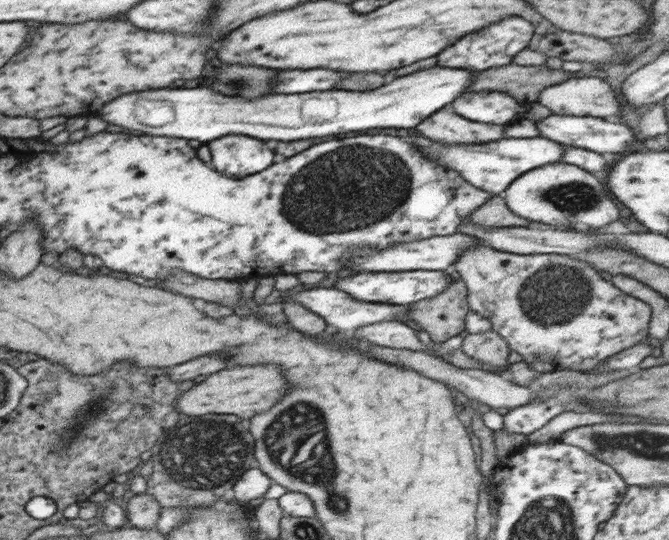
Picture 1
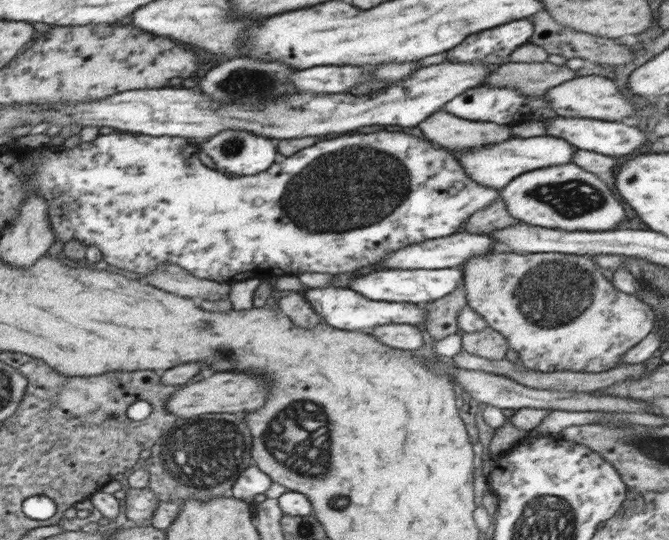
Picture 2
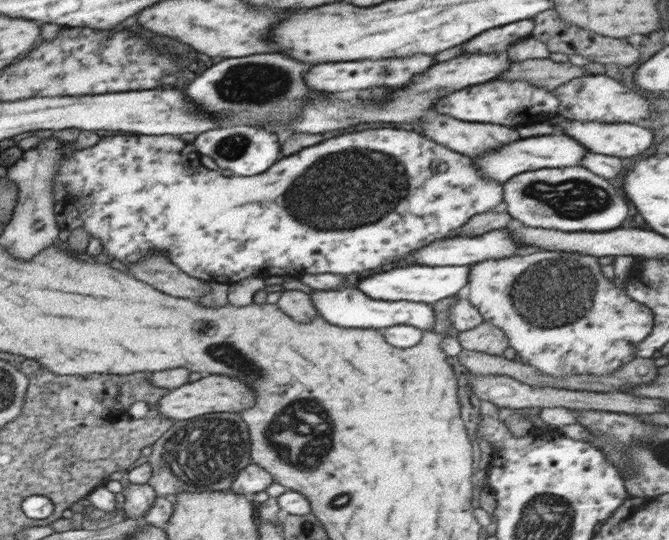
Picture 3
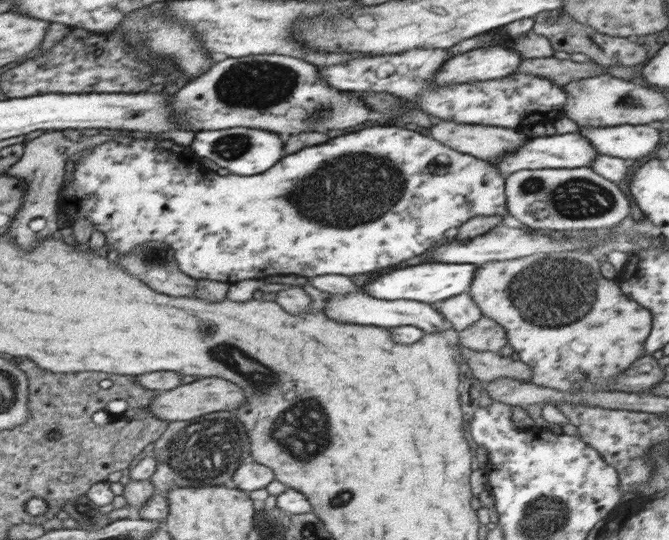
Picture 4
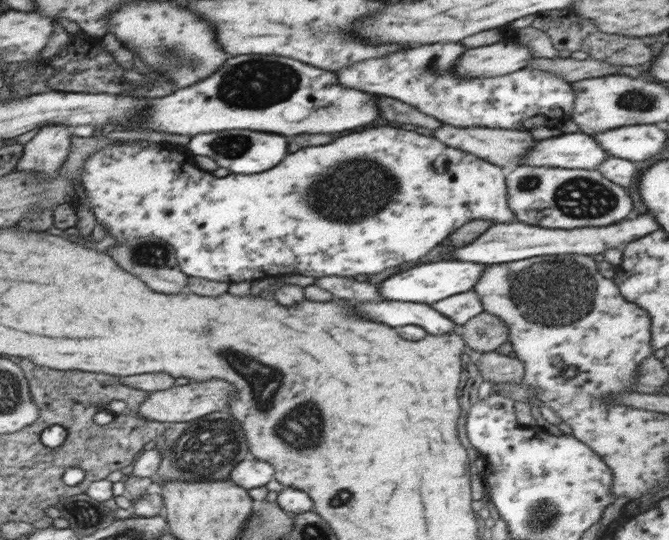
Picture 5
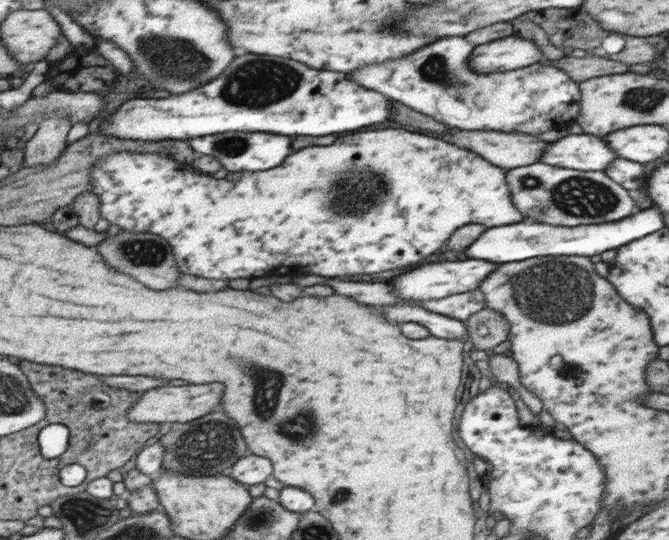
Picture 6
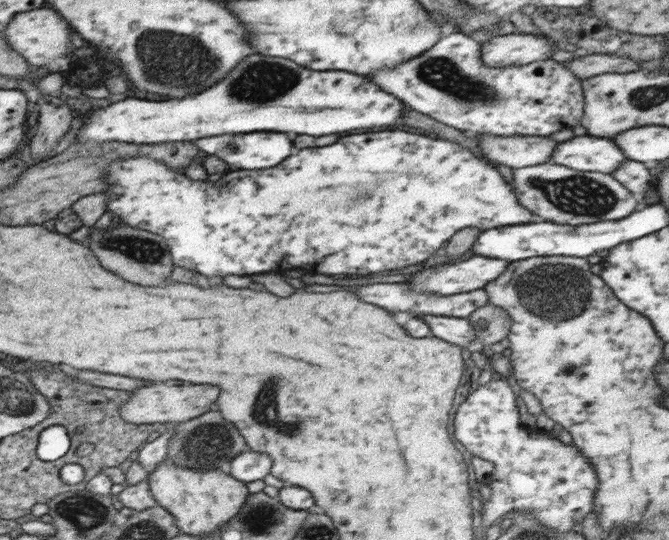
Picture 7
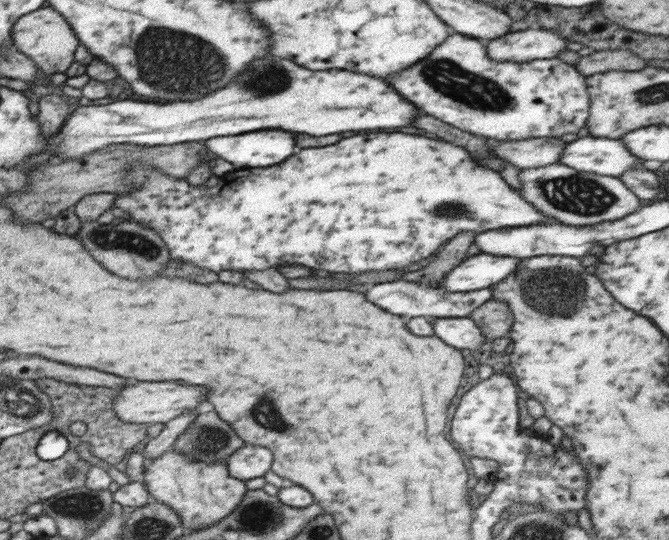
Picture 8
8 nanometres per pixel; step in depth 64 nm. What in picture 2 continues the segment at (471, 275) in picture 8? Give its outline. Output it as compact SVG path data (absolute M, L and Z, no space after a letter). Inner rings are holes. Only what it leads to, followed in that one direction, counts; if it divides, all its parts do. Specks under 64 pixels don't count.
M462 267L442 268L442 269L386 269L373 268L367 272L374 272L368 276L360 276L356 280L350 282L348 288L360 292L362 296L370 298L370 300L384 302L401 302L414 303L417 305L426 302L437 301L452 293L452 290L458 288L458 284L463 284L464 271Z

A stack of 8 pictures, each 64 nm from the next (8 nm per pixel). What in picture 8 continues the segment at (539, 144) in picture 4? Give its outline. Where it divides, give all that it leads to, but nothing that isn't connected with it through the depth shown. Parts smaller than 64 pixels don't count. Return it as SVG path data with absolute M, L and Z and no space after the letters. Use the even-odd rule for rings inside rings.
M586 137L566 144L562 164L580 172L592 172L600 176L622 176L624 172L636 168L638 164L646 166L644 160L636 158L628 148L624 148L622 140Z

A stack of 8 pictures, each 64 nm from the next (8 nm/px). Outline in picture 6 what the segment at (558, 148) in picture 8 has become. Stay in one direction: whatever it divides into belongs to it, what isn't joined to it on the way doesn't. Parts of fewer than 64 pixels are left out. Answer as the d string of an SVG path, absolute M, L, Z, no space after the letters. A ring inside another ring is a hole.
M456 130L450 136L444 136L446 140L466 146L472 152L486 158L490 164L504 170L530 166L534 162L540 162L544 156L544 148L548 148L548 142L540 140L538 136L530 134L502 134L502 132L462 132Z

